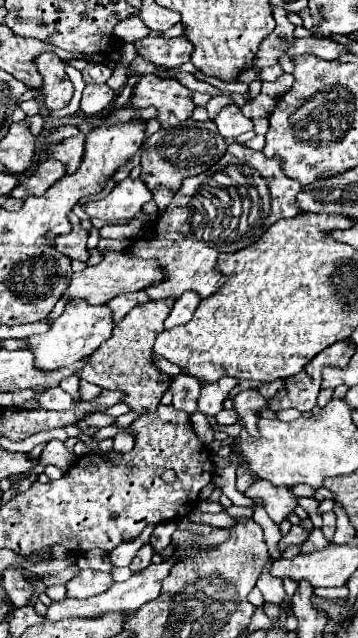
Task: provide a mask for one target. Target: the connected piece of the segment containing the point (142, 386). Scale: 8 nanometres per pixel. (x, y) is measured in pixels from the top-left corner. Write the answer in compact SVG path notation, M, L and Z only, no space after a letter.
M160 299L160 301L148 301L140 307L134 307L120 323L116 323L112 337L94 351L82 369L76 373L80 379L86 379L102 389L116 389L124 391L122 401L132 411L156 411L162 395L168 389L168 379L152 365L152 345L158 335L158 331L164 329L164 319L168 317L170 309L174 305L174 299Z

